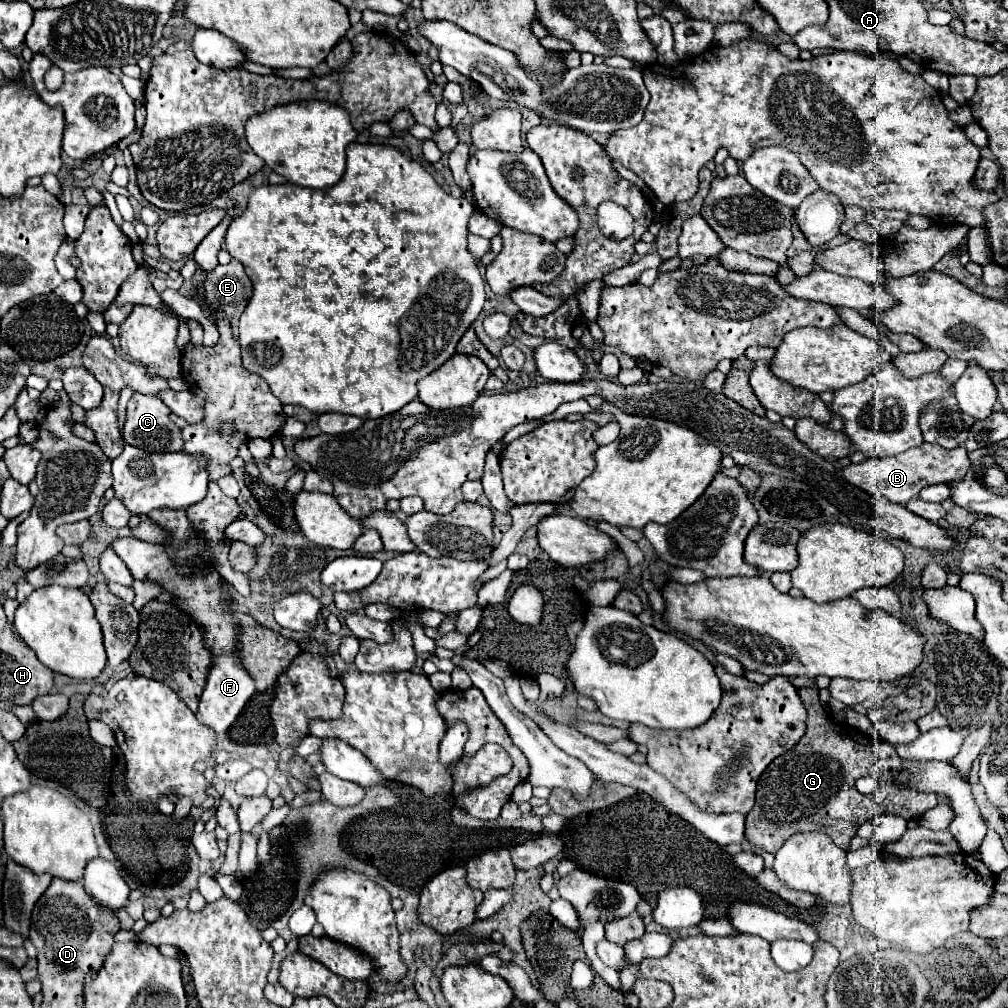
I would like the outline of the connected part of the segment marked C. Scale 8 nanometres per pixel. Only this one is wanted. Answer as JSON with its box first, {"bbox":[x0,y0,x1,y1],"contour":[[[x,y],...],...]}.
{"bbox":[123,392,183,452],"contour":[[[135,392],[127,404],[123,440],[147,452],[183,450],[181,430],[169,420],[171,410],[157,398]]]}

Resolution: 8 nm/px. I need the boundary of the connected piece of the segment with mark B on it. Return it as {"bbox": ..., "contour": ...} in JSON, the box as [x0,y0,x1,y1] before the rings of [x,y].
{"bbox":[843,444,971,504],"contour":[[[921,444],[917,448],[911,448],[903,454],[891,456],[891,458],[867,458],[861,464],[849,464],[843,468],[843,478],[849,484],[853,484],[869,494],[883,496],[889,502],[907,504],[907,500],[913,500],[919,496],[921,486],[963,480],[969,468],[971,468],[971,462],[969,462],[967,450],[963,446],[959,446],[955,450],[945,450],[945,448],[939,448],[937,444]]]}

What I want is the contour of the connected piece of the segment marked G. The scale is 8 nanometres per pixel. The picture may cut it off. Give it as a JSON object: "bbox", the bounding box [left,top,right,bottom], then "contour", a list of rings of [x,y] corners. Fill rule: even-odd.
{"bbox":[745,688,939,852],"contour":[[[799,688],[799,696],[809,714],[807,732],[795,744],[795,748],[773,760],[759,778],[757,800],[753,810],[747,814],[745,826],[745,838],[753,846],[775,852],[787,838],[803,830],[799,820],[805,820],[809,822],[807,826],[825,830],[839,848],[847,850],[851,838],[863,822],[879,814],[897,814],[905,816],[907,820],[915,820],[921,818],[923,812],[939,804],[935,794],[911,792],[893,786],[893,772],[899,770],[901,760],[899,756],[895,756],[895,748],[891,744],[883,742],[879,736],[863,736],[851,726],[845,726],[845,730],[843,726],[837,726],[831,714],[821,706],[817,688]],[[869,774],[879,778],[879,788],[871,794],[859,794],[855,788],[855,780]]]}

